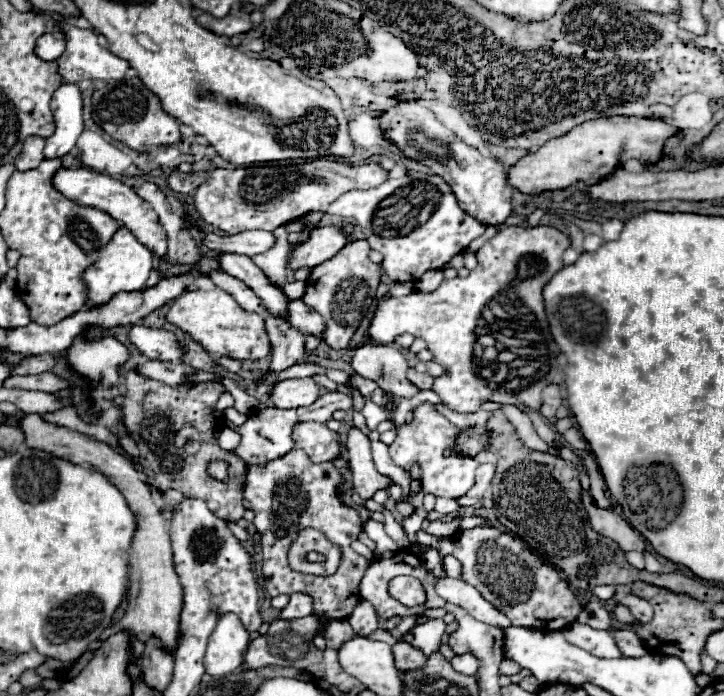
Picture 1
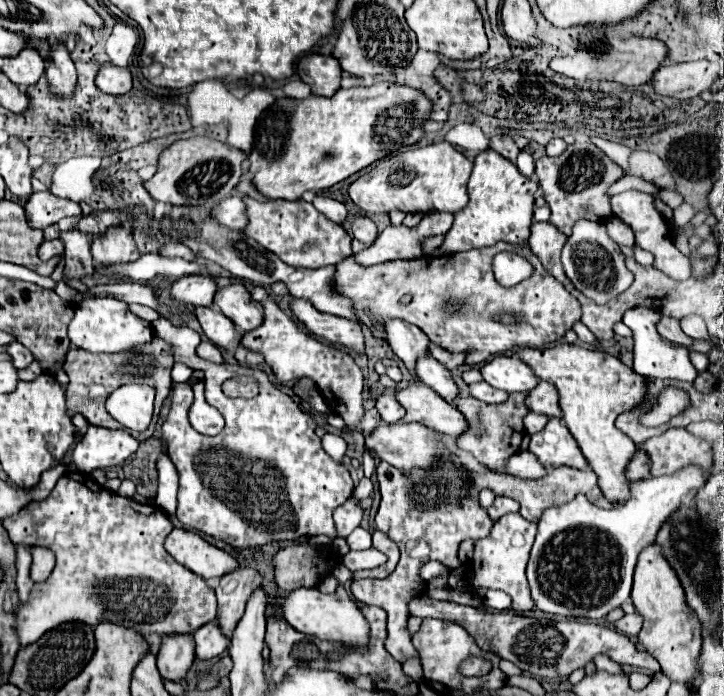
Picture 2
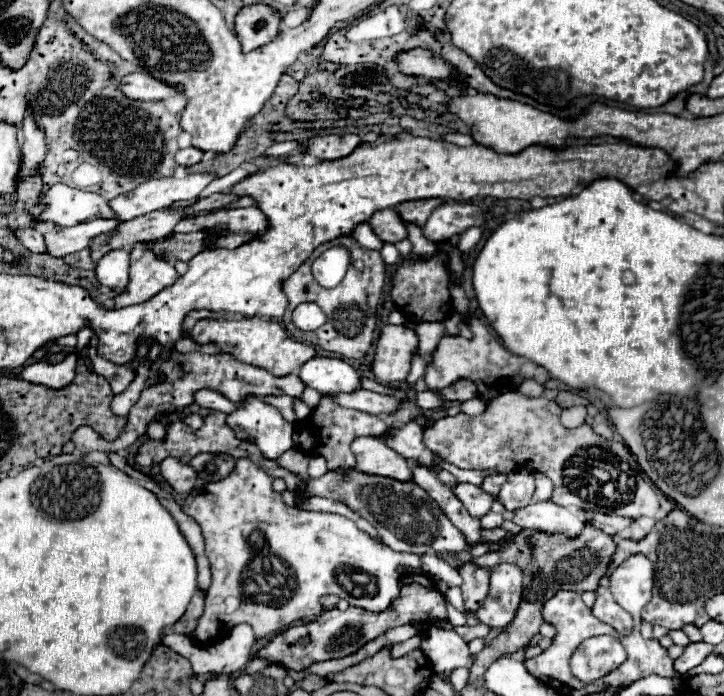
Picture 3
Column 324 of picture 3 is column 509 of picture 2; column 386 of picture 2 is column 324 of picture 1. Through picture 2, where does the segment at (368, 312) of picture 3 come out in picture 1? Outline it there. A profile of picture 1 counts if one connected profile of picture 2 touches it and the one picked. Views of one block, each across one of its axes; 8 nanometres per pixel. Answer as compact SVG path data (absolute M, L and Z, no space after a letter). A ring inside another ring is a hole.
M366 240L348 242L348 246L344 246L344 250L340 250L334 258L330 258L320 266L314 266L310 278L306 280L306 292L302 296L302 302L320 312L322 318L328 322L326 344L334 350L348 348L354 332L358 330L360 322L368 314L368 308L376 300L376 288L380 284L382 266L370 262L368 252L370 246ZM342 280L360 280L360 282L342 282Z

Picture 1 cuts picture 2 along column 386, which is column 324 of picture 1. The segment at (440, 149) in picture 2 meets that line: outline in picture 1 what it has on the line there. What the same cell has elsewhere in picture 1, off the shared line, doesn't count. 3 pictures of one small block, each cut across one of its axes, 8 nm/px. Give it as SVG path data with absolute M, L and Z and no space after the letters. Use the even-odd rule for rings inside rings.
M314 160L308 164L288 164L288 166L252 166L252 168L236 168L236 170L216 168L210 172L210 178L202 186L198 186L194 194L194 206L204 222L212 224L214 228L226 234L240 234L246 230L274 232L278 226L298 220L308 212L324 212L328 204L332 204L340 194L348 190L370 190L386 182L386 178L388 172L376 162L362 166L348 166L330 160Z

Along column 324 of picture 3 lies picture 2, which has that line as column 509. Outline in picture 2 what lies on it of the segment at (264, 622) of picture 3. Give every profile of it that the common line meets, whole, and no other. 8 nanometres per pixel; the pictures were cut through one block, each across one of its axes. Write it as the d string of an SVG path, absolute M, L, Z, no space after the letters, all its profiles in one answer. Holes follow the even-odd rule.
M504 514L494 522L492 532L474 542L474 556L468 562L468 572L474 578L474 586L484 586L492 590L502 590L512 596L512 610L518 614L526 614L534 608L530 598L530 586L526 582L526 562L530 556L530 548L536 538L536 524L522 518L520 514Z

